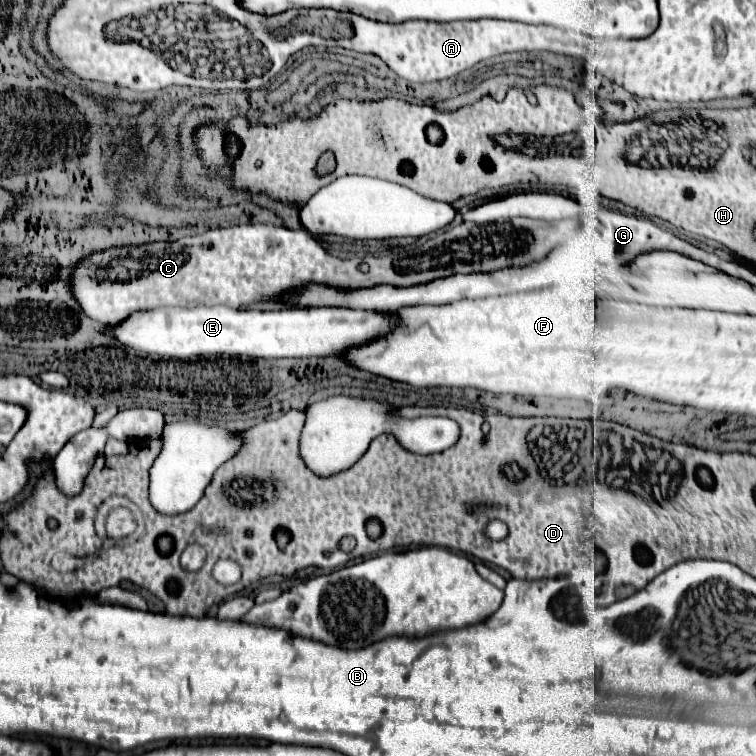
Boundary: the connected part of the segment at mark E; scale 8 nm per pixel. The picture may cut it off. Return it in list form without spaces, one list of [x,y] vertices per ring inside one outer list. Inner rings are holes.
[[[227,307],[195,309],[153,309],[131,315],[123,325],[113,325],[111,335],[123,345],[155,353],[157,357],[189,359],[201,355],[243,355],[243,357],[333,357],[361,347],[399,327],[395,313],[315,307],[285,311],[239,311]]]

